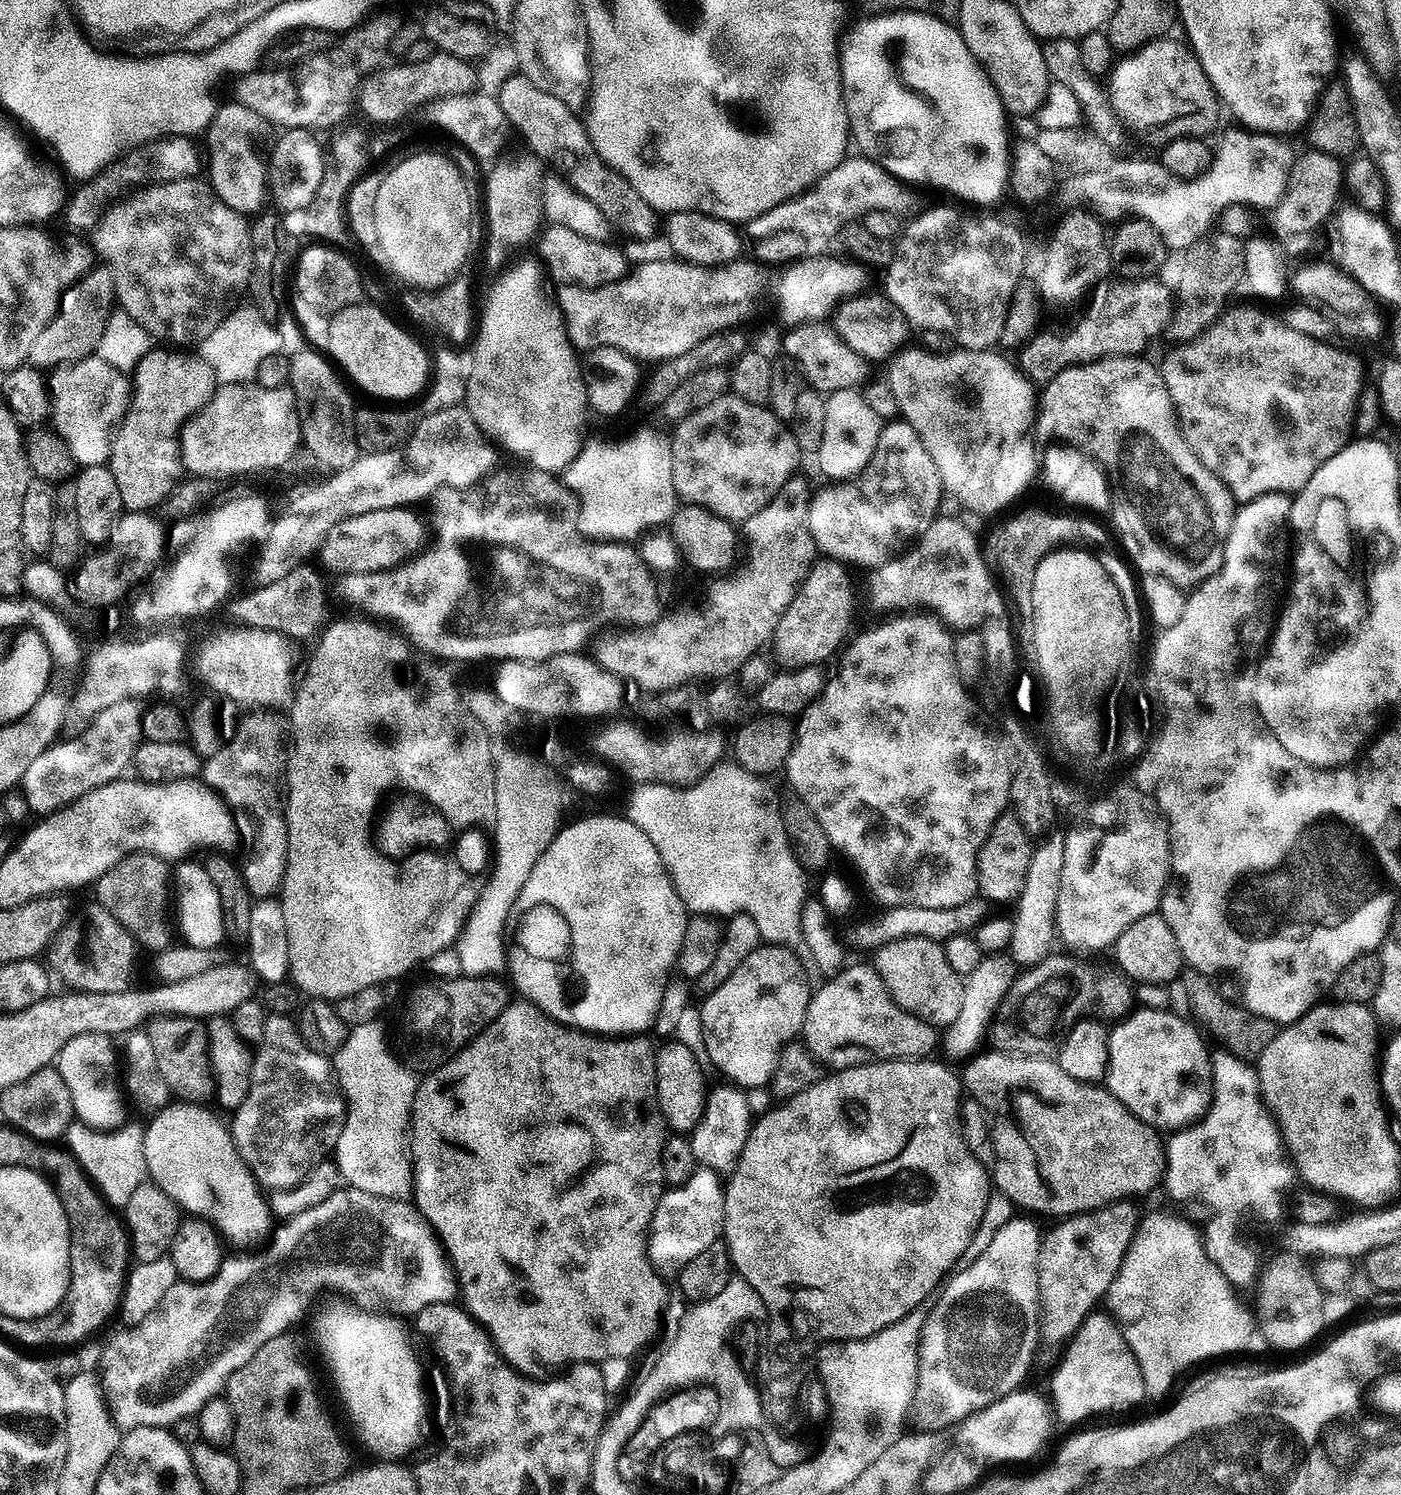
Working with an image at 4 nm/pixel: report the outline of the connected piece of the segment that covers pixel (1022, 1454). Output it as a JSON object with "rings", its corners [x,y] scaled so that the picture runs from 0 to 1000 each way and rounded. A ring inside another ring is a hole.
{"rings":[[[733,928],[712,936],[701,944],[691,947],[690,956],[694,963],[693,972],[700,979],[714,979],[715,978],[729,978],[738,975],[749,961],[751,946],[747,936]]]}

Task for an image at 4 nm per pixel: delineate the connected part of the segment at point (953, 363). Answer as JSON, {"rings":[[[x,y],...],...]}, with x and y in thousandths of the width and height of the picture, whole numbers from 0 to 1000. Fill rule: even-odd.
{"rings":[[[648,231],[637,239],[632,249],[642,278],[658,293],[661,304],[667,306],[673,328],[681,330],[688,341],[700,345],[708,345],[724,336],[741,318],[741,300],[739,302],[735,291],[741,262],[723,241],[713,237],[717,237],[711,234],[668,237]]]}

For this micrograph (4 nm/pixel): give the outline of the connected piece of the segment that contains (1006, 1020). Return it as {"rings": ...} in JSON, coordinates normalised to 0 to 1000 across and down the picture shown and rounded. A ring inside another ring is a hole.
{"rings":[[[752,638],[748,639],[742,645],[739,645],[737,647],[730,648],[726,652],[724,657],[721,660],[721,662],[718,665],[718,668],[714,671],[714,675],[711,676],[711,682],[708,683],[708,686],[707,688],[707,695],[711,695],[710,700],[712,702],[716,702],[717,704],[721,704],[723,705],[727,705],[729,706],[744,706],[747,707],[748,704],[750,702],[756,702],[757,698],[761,694],[761,692],[765,688],[767,685],[771,682],[774,681],[784,681],[786,683],[793,684],[799,683],[800,681],[804,680],[806,678],[809,676],[809,674],[809,658],[809,656],[806,656],[802,650],[799,649],[799,647],[794,646],[793,644],[791,645],[782,645],[779,642],[770,642],[770,639],[762,638],[765,639],[756,639],[756,638]]]}

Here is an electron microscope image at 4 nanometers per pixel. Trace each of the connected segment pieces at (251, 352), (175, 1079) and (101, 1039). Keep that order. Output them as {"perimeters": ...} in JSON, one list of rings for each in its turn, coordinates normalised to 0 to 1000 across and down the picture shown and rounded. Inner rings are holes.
{"perimeters":[[[[181,203],[166,205],[161,213],[141,231],[142,237],[150,245],[152,252],[157,257],[179,256],[183,250],[184,243],[192,237],[201,235],[203,224],[194,219],[195,216]]],[[[118,680],[105,686],[107,700],[113,708],[113,716],[118,721],[118,726],[123,734],[131,737],[148,737],[154,729],[151,710],[148,704],[148,688],[142,682],[136,680]]],[[[56,692],[56,694],[50,694],[44,700],[39,710],[44,718],[44,724],[47,724],[47,729],[50,729],[54,748],[70,757],[81,757],[90,751],[90,733],[84,722],[84,704],[80,702],[80,698],[81,694],[76,692]]]]}

